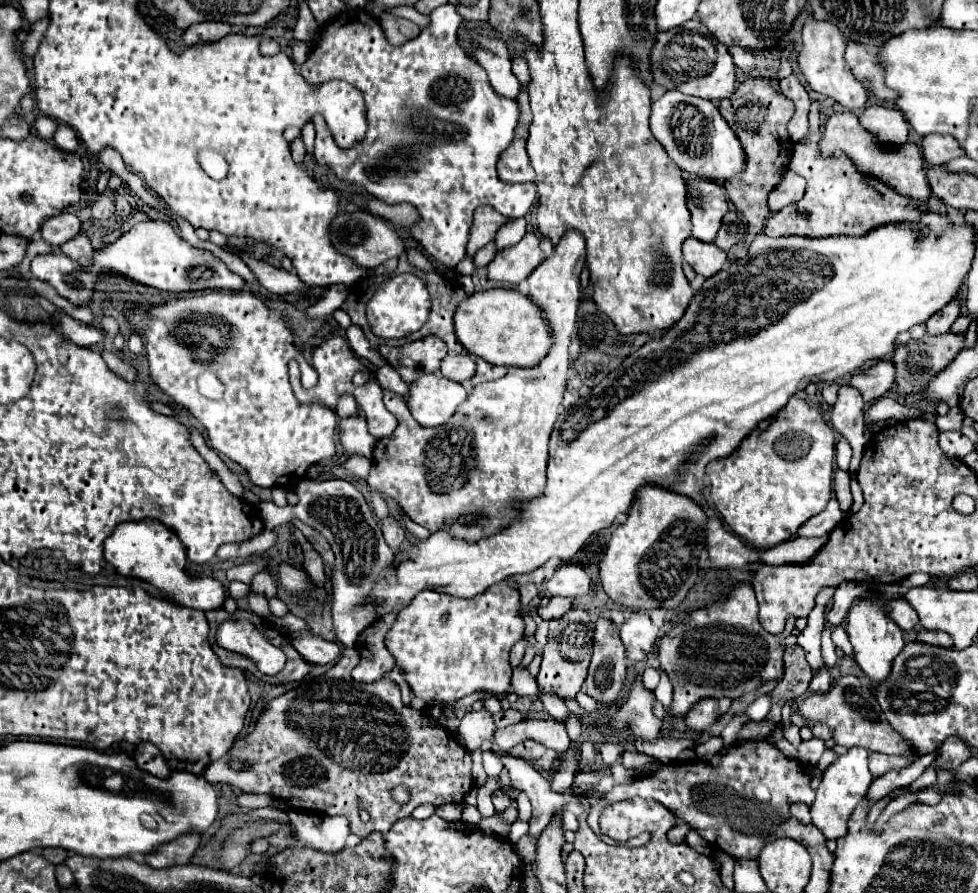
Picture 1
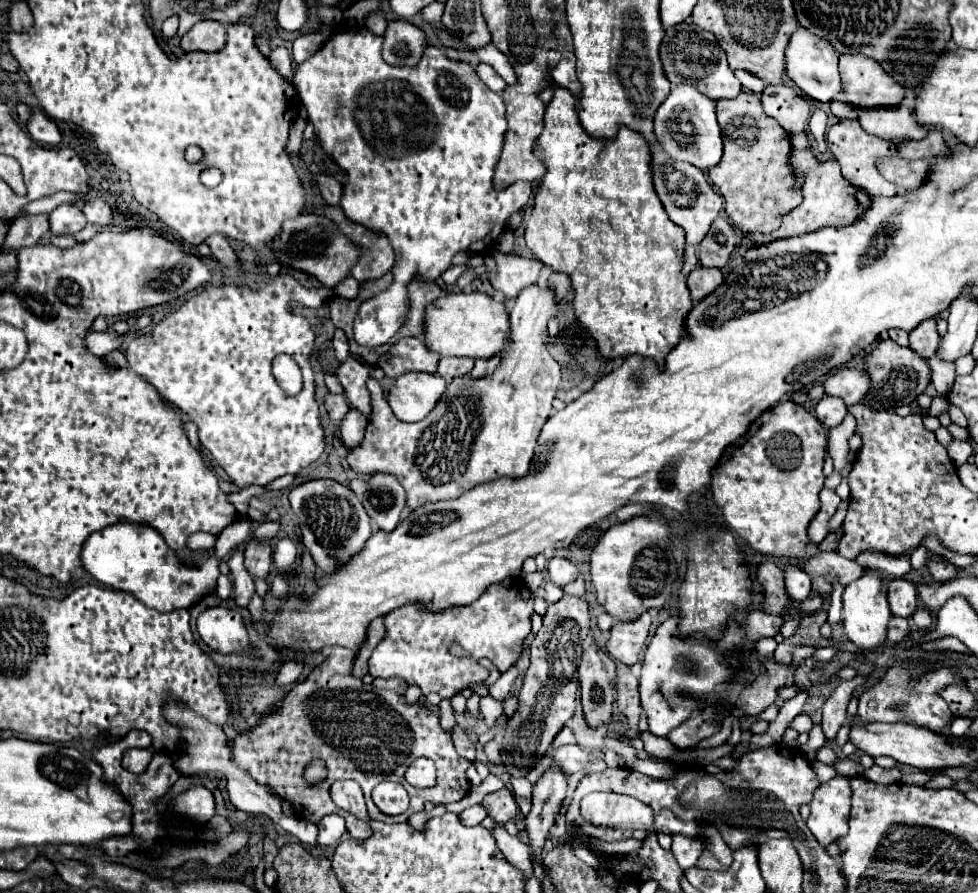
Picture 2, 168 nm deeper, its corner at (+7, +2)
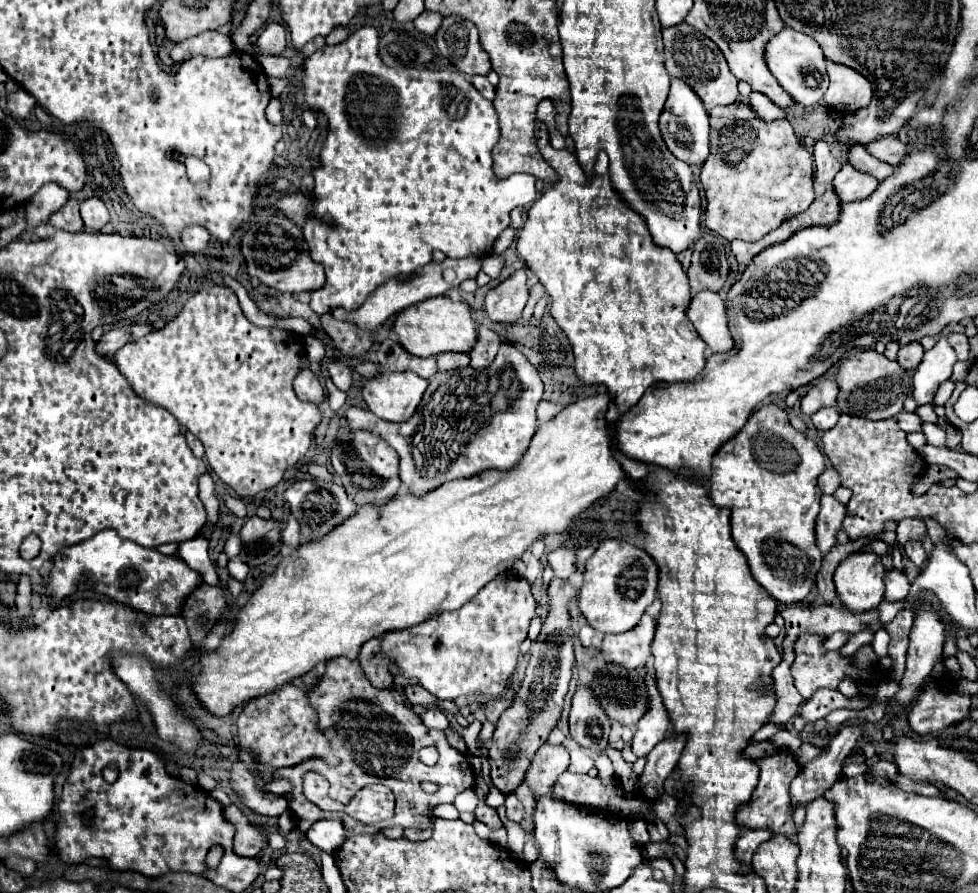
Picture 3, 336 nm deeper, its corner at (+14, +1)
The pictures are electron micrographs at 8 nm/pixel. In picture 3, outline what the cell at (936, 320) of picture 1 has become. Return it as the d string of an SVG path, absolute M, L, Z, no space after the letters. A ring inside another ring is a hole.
M911 342L911 344L901 346L901 350L899 350L899 354L897 354L897 362L899 362L905 370L915 370L917 364L921 362L923 354L925 354L923 346L921 346L919 342Z

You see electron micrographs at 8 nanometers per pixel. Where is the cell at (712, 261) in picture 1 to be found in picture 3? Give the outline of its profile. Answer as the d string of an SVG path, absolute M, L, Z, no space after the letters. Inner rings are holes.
M697 292L687 306L687 318L693 322L711 352L725 352L733 346L725 320L725 300L719 292Z

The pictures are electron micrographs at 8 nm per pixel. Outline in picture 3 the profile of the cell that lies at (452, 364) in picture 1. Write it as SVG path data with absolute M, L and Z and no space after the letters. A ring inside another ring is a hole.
M439 354L437 356L437 368L441 372L447 372L447 370L457 370L457 368L465 368L469 366L469 356L467 354Z

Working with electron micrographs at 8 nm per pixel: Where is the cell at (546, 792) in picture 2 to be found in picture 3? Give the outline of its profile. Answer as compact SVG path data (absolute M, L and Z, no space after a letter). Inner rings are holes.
M543 744L527 774L525 774L525 784L531 788L531 792L535 796L539 794L551 794L553 790L553 784L557 782L559 774L563 774L569 766L569 752L563 748L563 746L549 746L549 744Z

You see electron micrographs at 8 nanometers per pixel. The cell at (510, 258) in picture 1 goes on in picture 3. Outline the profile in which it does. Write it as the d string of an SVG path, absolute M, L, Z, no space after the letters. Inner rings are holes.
M525 270L513 272L499 286L491 288L485 296L485 312L495 322L515 322L519 320L529 298Z

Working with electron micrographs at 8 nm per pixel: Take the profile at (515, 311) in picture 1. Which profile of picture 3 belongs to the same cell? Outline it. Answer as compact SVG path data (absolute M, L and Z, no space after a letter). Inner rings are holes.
M449 296L429 298L421 304L405 308L397 320L393 330L401 336L401 344L407 352L415 356L437 356L443 352L469 352L469 348L477 342L477 322L471 316L471 306L465 302L455 302Z

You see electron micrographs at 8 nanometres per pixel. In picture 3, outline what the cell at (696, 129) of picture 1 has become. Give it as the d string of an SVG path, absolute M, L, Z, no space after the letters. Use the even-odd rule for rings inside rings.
M671 80L669 98L659 118L661 136L671 154L689 166L701 166L709 156L709 114L703 108L699 96L681 80Z

